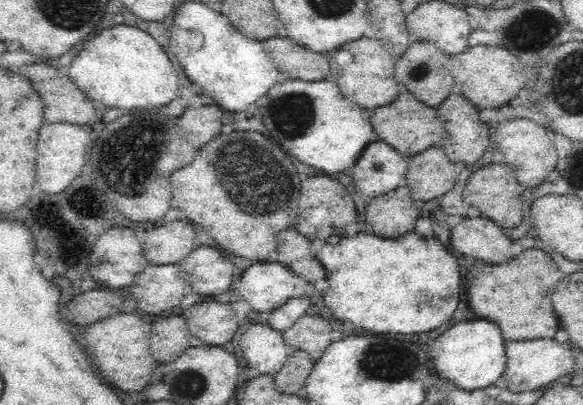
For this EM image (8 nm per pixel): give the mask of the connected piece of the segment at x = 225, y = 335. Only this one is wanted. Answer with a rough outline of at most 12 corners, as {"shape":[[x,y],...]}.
{"shape":[[195,303],[180,315],[213,346],[229,342],[240,321],[233,306]]}

